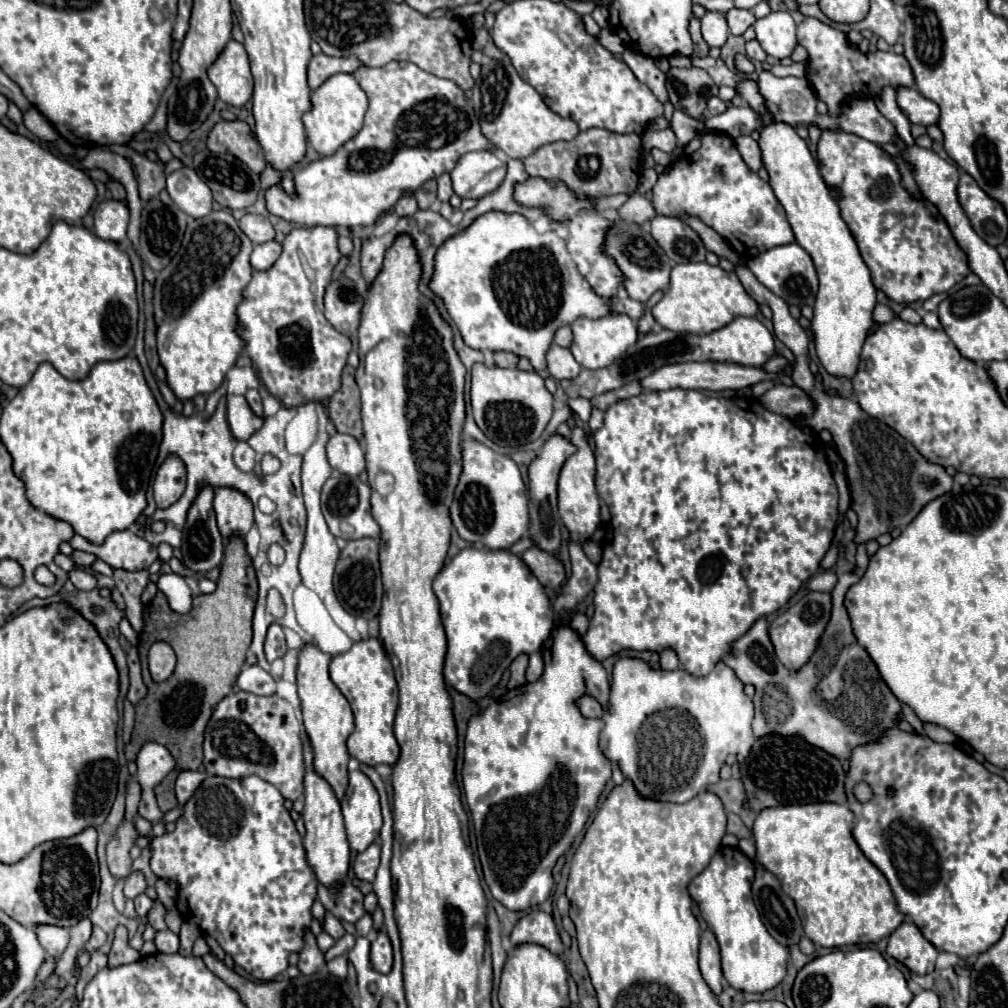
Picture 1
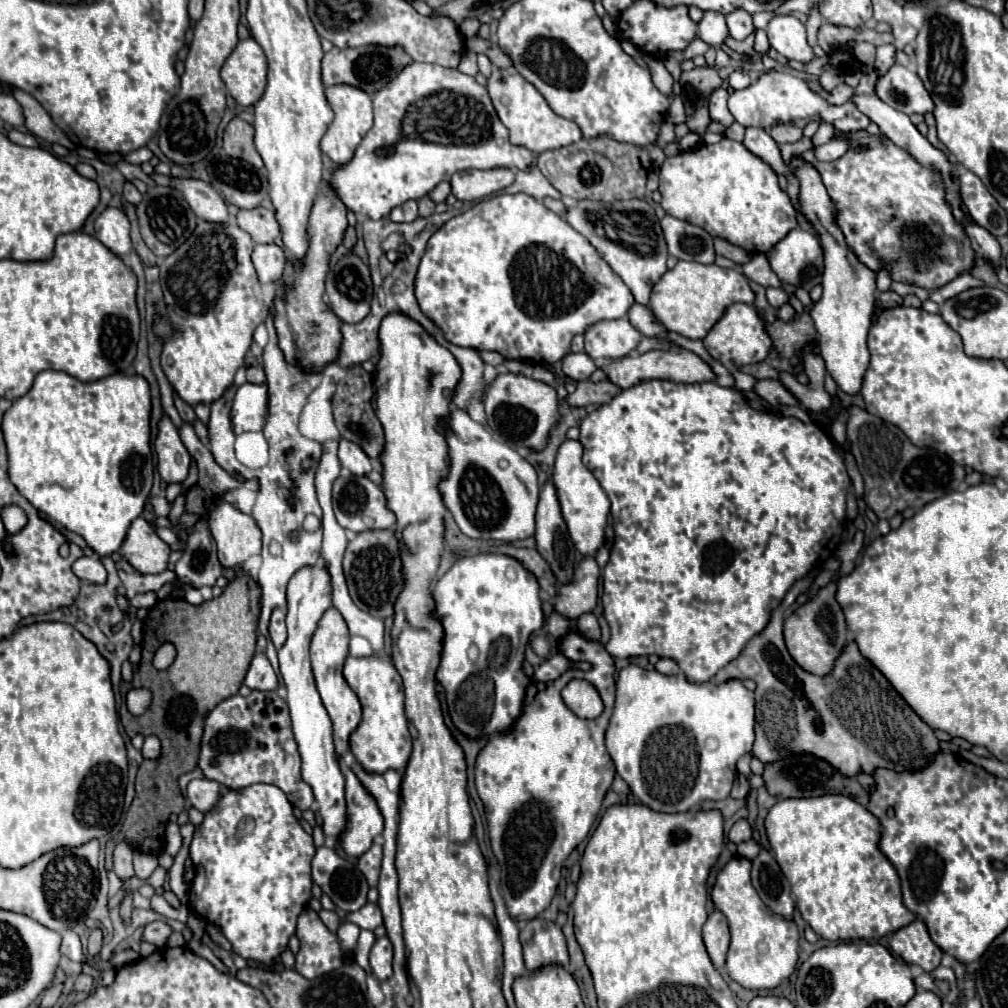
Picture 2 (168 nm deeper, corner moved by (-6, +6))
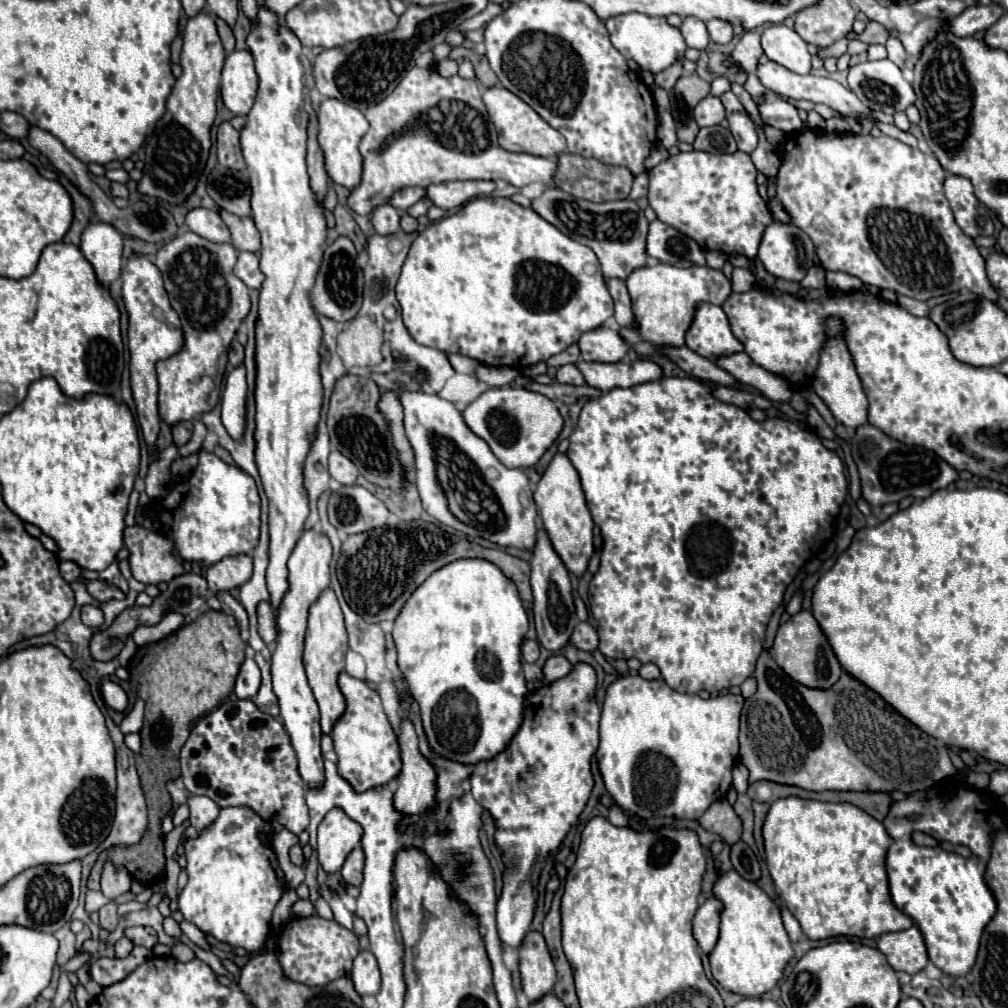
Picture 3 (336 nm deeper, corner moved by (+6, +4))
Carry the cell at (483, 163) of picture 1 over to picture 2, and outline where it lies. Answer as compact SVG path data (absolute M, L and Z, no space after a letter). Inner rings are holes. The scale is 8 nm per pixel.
M465 170L451 178L451 194L461 202L473 202L511 186L515 180L513 170Z

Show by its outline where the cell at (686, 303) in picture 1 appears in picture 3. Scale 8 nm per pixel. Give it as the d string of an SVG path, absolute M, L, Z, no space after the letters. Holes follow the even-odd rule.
M653 264L635 270L627 278L627 290L633 302L633 312L637 318L639 328L627 330L621 328L623 338L635 348L635 352L643 356L655 354L659 346L683 346L685 344L685 332L689 330L697 304L711 302L711 304L723 304L727 296L733 292L731 282L725 278L721 270L713 270L709 266L689 266L679 268L673 264Z

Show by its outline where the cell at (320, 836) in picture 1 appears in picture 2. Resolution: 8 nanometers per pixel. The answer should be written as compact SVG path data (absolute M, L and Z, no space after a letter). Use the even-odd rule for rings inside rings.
M319 564L319 566L303 566L301 570L297 570L287 586L287 630L289 630L289 638L283 644L283 648L279 650L279 666L281 666L281 676L283 676L283 684L287 688L287 704L291 710L291 720L293 720L293 734L295 734L295 742L299 746L299 754L301 754L301 762L303 762L303 780L311 786L315 800L319 804L319 814L323 818L323 832L325 836L333 836L339 838L339 834L345 830L347 824L347 806L345 806L345 778L339 770L337 764L337 754L335 754L335 746L333 746L333 734L331 734L331 718L319 698L317 686L315 686L315 678L313 678L313 670L311 670L311 662L309 662L309 642L311 636L317 628L319 618L323 616L323 612L331 606L331 574L327 574L327 566Z

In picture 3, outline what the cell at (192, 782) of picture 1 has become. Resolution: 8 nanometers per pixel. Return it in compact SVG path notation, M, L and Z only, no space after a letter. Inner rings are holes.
M193 794L193 796L187 798L187 806L191 810L189 822L197 830L203 830L205 826L209 826L217 818L217 814L219 814L219 806L211 798L207 798L207 796Z

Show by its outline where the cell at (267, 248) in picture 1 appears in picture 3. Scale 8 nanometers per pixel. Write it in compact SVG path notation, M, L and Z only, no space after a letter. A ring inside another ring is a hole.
M239 252L235 276L239 276L249 288L261 288L263 272L259 270L259 256L255 252Z

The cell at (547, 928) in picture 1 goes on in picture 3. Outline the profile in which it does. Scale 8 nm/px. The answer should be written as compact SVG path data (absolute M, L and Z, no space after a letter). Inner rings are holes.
M529 932L519 946L519 972L523 992L529 1002L539 1000L539 996L553 990L555 966L549 956L545 938L541 932Z

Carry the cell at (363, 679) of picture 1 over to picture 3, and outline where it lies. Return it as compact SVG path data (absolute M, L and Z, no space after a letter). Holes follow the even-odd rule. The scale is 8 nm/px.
M347 672L339 674L339 688L347 700L347 708L331 734L335 752L339 756L337 770L355 788L355 792L383 786L401 772L401 756L397 736L385 716L381 698L365 680L353 678Z

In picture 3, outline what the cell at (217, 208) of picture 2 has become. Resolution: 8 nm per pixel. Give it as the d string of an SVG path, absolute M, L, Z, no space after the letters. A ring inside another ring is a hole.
M193 208L185 216L185 224L199 236L215 242L229 242L229 228L223 224L217 212L209 208Z

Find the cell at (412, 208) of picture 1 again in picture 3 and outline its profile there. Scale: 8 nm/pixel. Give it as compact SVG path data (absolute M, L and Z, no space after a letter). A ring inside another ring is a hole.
M383 204L373 210L371 222L377 234L383 234L383 236L395 234L399 232L399 210L393 208L391 204Z

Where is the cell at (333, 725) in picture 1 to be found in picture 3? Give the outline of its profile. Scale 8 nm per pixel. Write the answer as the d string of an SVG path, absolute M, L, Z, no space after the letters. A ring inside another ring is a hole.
M327 588L317 602L309 610L309 624L305 632L305 652L303 652L303 666L309 678L309 686L315 694L315 700L321 710L321 730L323 734L331 734L335 722L345 712L345 698L337 686L337 676L345 668L345 652L347 652L347 632L343 626L343 614L335 592Z

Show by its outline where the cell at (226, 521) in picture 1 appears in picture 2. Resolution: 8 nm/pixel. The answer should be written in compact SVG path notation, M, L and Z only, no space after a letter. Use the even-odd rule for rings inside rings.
M217 500L209 510L209 530L217 542L221 568L239 570L249 556L261 554L261 530L249 514Z

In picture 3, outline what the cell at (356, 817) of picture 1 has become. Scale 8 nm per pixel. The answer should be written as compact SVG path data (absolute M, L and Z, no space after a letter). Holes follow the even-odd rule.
M333 808L319 824L317 832L317 854L323 870L327 874L337 872L361 838L361 824L351 820L341 808Z

